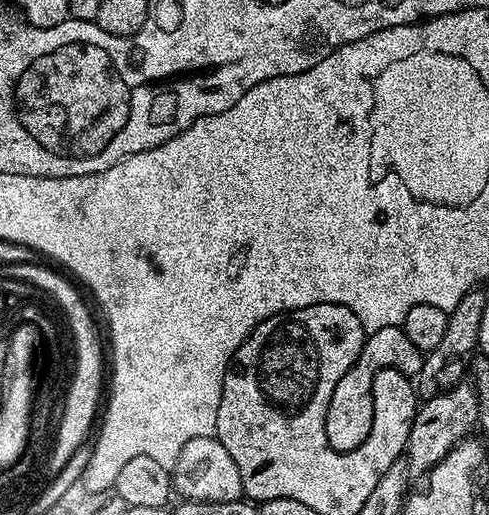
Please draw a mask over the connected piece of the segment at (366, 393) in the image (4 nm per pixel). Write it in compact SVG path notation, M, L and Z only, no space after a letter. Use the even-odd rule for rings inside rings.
M386 326L377 332L367 333L354 366L350 366L350 370L342 374L338 386L334 386L334 394L330 398L330 406L326 410L324 423L328 445L339 452L349 452L362 446L374 422L372 387L376 375L383 372L385 368L393 368L410 378L415 378L422 370L424 357L425 353L420 352L418 346L410 342L410 338L406 338L403 327Z

